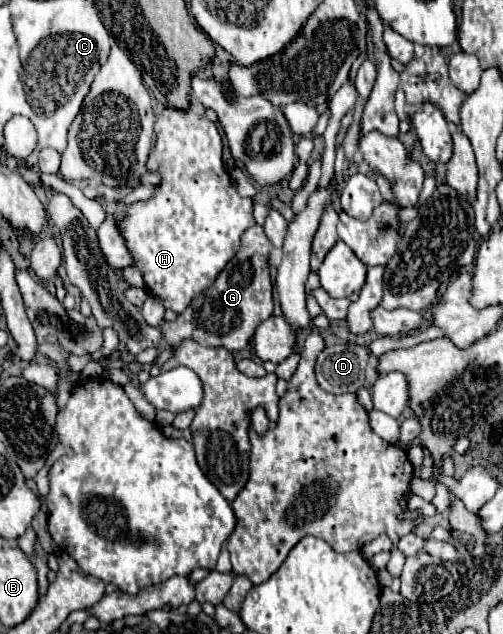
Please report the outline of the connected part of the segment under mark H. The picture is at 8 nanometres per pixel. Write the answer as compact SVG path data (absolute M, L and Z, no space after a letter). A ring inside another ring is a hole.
M192 101L186 109L162 107L156 119L156 139L146 161L150 173L160 173L160 183L154 195L148 201L138 203L120 203L108 201L104 197L96 199L110 217L116 217L116 227L124 237L124 243L134 259L134 267L144 275L144 283L152 295L156 295L166 309L182 313L192 299L206 291L226 267L226 263L240 249L240 235L254 225L252 217L252 199L244 199L236 193L232 179L222 163L222 137L218 127L204 119L204 107L198 101Z

